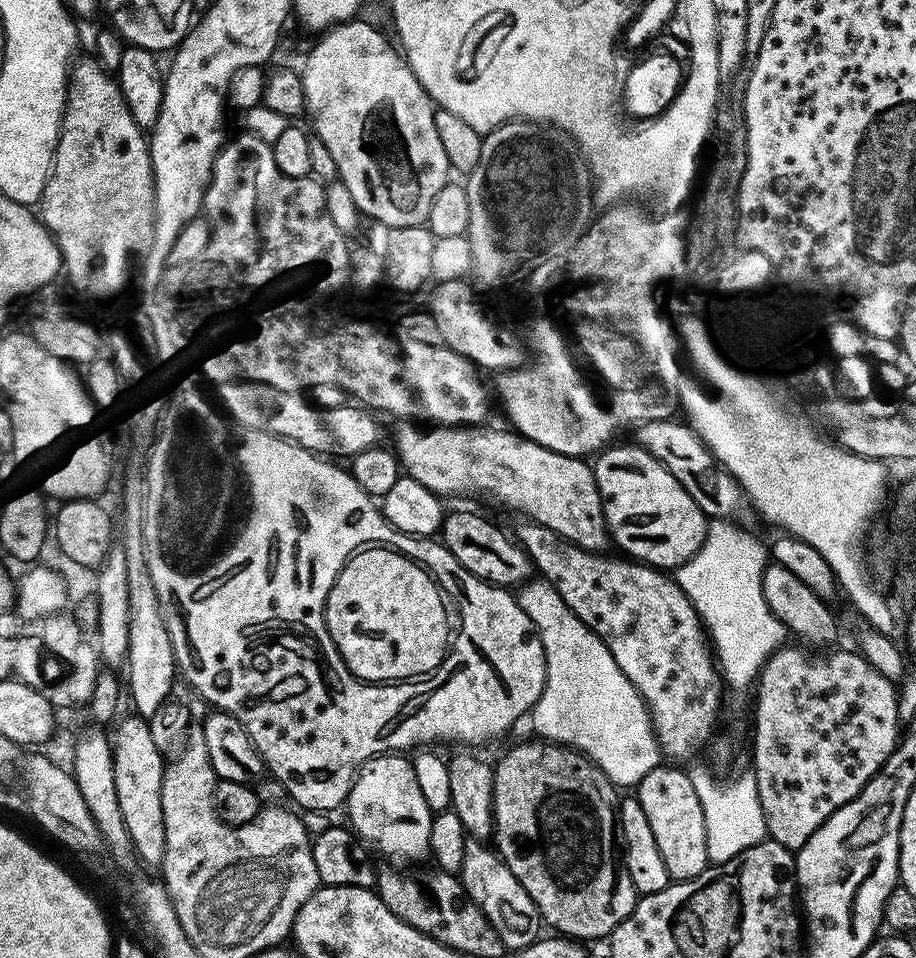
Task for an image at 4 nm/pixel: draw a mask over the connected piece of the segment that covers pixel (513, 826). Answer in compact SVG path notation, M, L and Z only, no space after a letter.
M531 738L525 744L516 744L500 761L495 761L492 781L492 817L494 818L494 843L495 851L504 859L506 866L510 866L510 874L522 882L522 890L534 898L534 906L540 912L540 919L549 929L563 934L569 938L575 938L580 942L596 940L599 936L607 937L619 924L624 921L634 910L638 893L634 882L630 882L630 874L625 870L623 863L618 859L618 792L617 785L613 784L609 776L604 773L583 752L577 752L566 744L553 744L552 741L543 738Z

